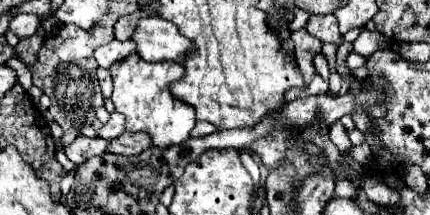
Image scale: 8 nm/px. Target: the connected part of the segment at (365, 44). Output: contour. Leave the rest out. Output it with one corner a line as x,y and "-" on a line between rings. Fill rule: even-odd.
362,30
362,34
354,40
354,48
352,52
356,54
362,54
362,56
372,56
376,50
382,50
382,48
388,48
388,38
382,36
380,32
370,32
370,30

